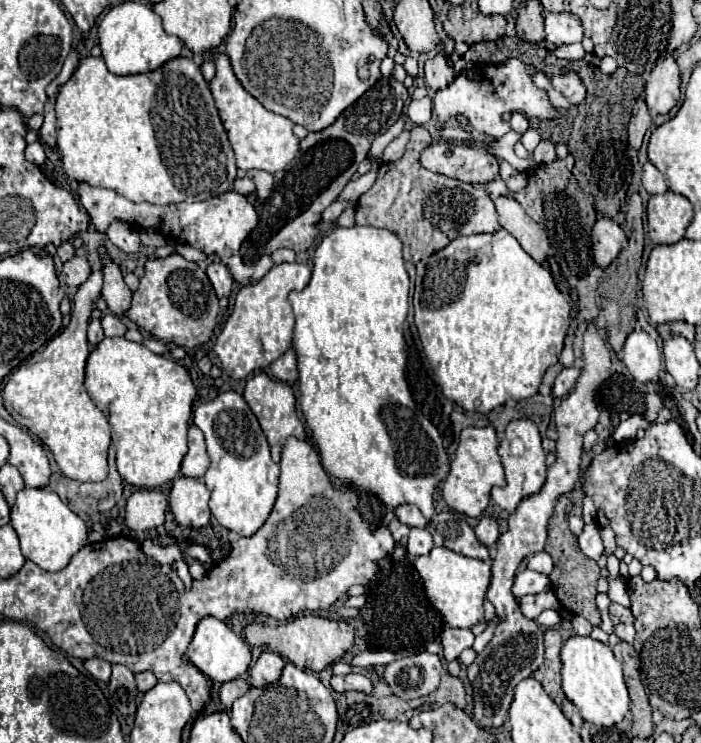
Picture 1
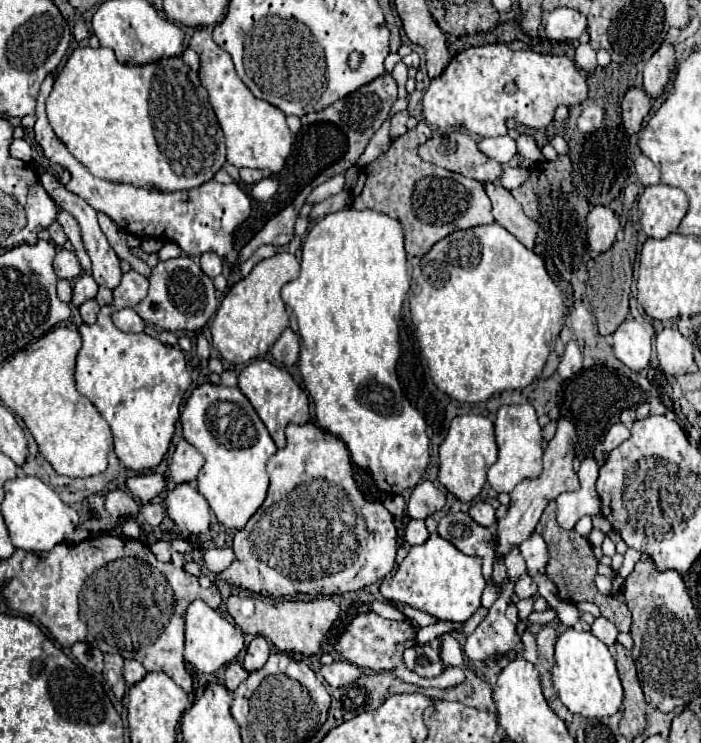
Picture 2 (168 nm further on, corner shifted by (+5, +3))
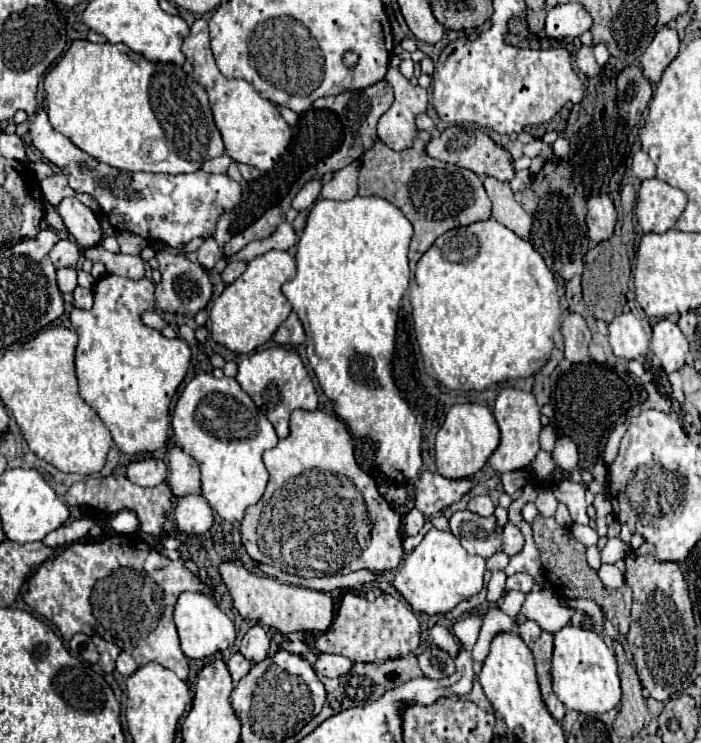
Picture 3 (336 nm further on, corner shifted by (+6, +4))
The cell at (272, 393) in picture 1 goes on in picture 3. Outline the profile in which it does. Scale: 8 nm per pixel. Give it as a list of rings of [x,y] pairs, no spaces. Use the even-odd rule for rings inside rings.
[[[268,347],[244,357],[238,365],[236,381],[252,397],[256,407],[268,417],[280,439],[288,435],[288,419],[294,409],[314,411],[318,407],[318,393],[300,355],[286,347]]]

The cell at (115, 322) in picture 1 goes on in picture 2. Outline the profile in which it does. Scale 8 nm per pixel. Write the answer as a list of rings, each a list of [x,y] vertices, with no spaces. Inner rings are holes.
[[[125,308],[121,312],[115,312],[113,324],[123,332],[143,332],[143,328],[145,328],[145,322],[135,312],[135,308]]]

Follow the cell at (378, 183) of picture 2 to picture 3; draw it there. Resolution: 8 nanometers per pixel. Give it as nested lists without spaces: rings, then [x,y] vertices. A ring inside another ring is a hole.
[[[418,131],[414,145],[404,151],[392,151],[382,141],[376,141],[374,147],[364,153],[358,177],[360,197],[382,197],[390,201],[414,225],[414,237],[410,243],[410,265],[414,265],[442,233],[490,217],[490,199],[480,177],[468,169],[428,157],[424,151],[424,145],[428,141],[428,131]]]

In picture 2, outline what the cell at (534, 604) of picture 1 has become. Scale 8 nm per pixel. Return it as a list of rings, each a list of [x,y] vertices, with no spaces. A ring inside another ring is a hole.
[[[529,574],[521,576],[521,580],[517,580],[517,584],[515,584],[515,594],[517,594],[517,598],[529,598],[529,596],[533,596],[535,592],[537,592],[537,584],[533,582],[533,578],[531,578]]]

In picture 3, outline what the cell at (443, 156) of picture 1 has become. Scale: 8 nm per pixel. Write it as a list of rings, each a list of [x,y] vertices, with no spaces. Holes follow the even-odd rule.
[[[452,125],[448,129],[444,129],[442,133],[438,133],[436,137],[432,137],[432,141],[426,145],[426,153],[438,161],[444,161],[444,163],[452,163],[452,165],[458,165],[458,167],[464,167],[464,169],[470,169],[474,171],[478,177],[496,177],[498,181],[510,181],[510,187],[514,191],[520,191],[520,189],[528,189],[530,183],[532,183],[532,173],[530,171],[518,171],[514,175],[514,169],[510,165],[510,155],[500,147],[496,145],[484,131],[480,129],[474,129],[474,127],[464,127],[464,125]]]

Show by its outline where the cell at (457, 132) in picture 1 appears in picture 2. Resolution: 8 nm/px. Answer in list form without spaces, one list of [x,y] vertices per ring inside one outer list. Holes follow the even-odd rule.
[[[497,136],[497,138],[481,138],[479,140],[479,150],[489,156],[489,158],[495,158],[497,162],[505,164],[509,162],[515,154],[517,154],[516,141],[511,136]]]

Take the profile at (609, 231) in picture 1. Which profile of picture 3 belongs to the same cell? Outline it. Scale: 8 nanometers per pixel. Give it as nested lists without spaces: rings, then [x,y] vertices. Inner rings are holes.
[[[608,195],[594,197],[588,201],[586,223],[588,223],[590,241],[602,243],[610,239],[610,235],[614,233],[614,225],[616,225],[616,209]]]

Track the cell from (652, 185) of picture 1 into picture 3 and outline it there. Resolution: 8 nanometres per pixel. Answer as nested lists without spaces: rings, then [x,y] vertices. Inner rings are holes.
[[[638,151],[634,155],[634,165],[632,165],[632,171],[638,179],[654,179],[656,177],[656,165],[652,163],[652,159],[644,153],[644,151]]]

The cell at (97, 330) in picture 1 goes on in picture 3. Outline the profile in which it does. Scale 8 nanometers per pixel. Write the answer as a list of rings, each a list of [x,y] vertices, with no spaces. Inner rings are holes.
[[[76,287],[74,289],[74,307],[76,309],[92,309],[92,301],[94,301],[94,295],[92,291],[88,289],[82,289],[82,287]]]

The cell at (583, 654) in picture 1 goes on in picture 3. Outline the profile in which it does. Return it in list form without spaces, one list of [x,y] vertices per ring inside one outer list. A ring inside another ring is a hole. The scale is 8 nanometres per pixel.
[[[566,625],[554,633],[552,685],[566,709],[578,713],[606,713],[620,703],[622,695],[614,651],[606,647],[598,633],[574,625]]]

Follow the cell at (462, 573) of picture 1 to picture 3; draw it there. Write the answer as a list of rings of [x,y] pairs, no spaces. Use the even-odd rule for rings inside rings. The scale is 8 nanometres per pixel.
[[[430,529],[422,543],[404,557],[400,563],[392,585],[396,591],[410,603],[414,611],[422,611],[428,615],[448,613],[458,603],[468,601],[470,597],[482,591],[482,575],[486,571],[484,559],[478,555],[468,555],[460,541],[450,531]]]

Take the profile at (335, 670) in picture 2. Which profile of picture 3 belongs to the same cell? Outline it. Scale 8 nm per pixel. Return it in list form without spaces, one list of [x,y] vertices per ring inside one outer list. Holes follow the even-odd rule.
[[[320,653],[318,655],[318,661],[314,663],[314,671],[318,675],[324,675],[324,677],[342,677],[346,675],[350,669],[352,669],[352,661],[344,655],[328,655],[328,653]]]

